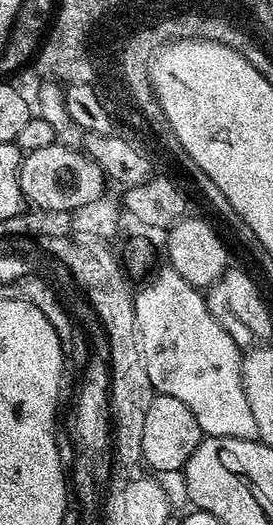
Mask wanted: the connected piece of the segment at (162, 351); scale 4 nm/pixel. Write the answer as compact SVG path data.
M168 265L156 268L155 274L148 280L146 287L136 288L135 321L137 336L141 339L141 352L147 365L147 377L151 377L154 392L167 397L175 397L175 401L183 401L191 413L195 413L195 421L199 421L202 436L235 437L236 439L257 439L255 417L251 414L251 405L247 405L247 393L243 389L241 376L242 348L211 317L205 304L205 295L198 288L183 281L179 273Z

